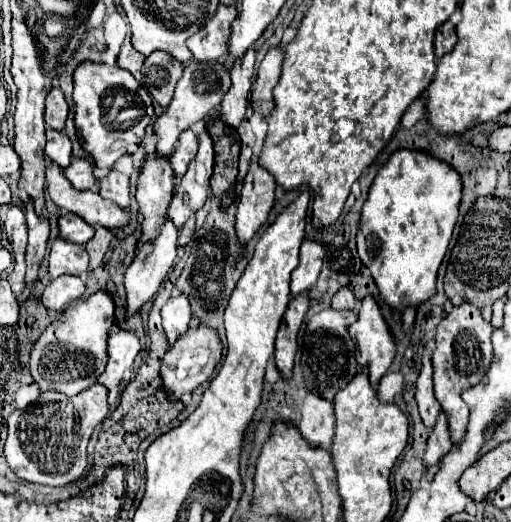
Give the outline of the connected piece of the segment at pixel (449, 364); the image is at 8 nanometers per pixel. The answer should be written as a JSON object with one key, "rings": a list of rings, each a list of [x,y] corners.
{"rings":[[[468,302],[456,306],[448,316],[442,318],[442,322],[436,328],[436,352],[432,354],[432,366],[434,366],[434,396],[446,414],[450,418],[450,436],[452,442],[462,442],[462,434],[466,434],[466,422],[468,422],[468,406],[462,402],[462,390],[478,384],[486,370],[490,368],[492,360],[492,336],[494,328],[490,322],[486,322],[480,314],[480,310]]]}

